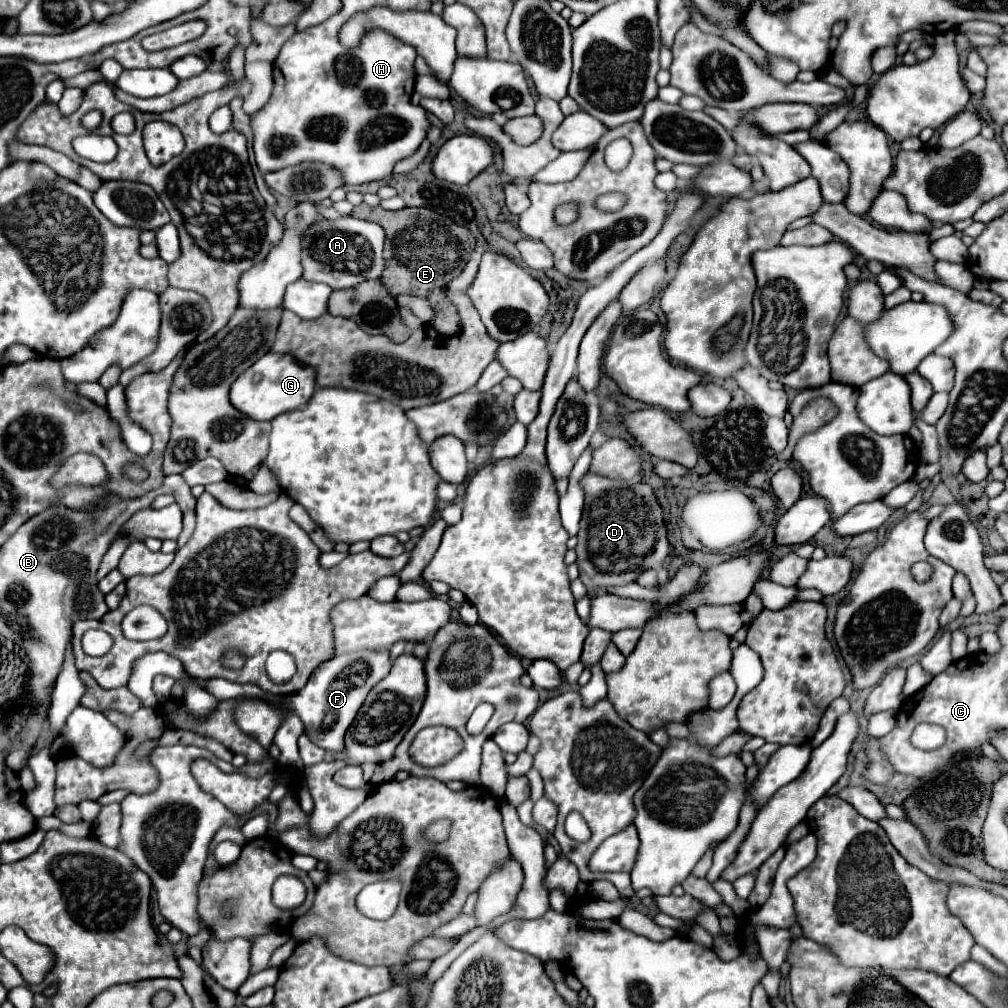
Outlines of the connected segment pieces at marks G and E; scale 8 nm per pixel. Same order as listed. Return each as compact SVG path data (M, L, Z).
M265 353L255 361L239 379L231 385L231 405L255 421L271 421L273 417L303 407L315 391L315 371L307 365L301 365L293 355Z
M361 203L351 211L351 215L357 219L375 221L385 229L385 269L381 283L387 287L391 297L419 295L433 301L437 315L429 325L441 335L455 335L459 331L459 317L457 313L447 313L449 303L445 299L445 287L463 271L465 263L469 261L469 231L463 225L455 225L451 219L425 207L385 211L381 207L369 207L367 203Z

